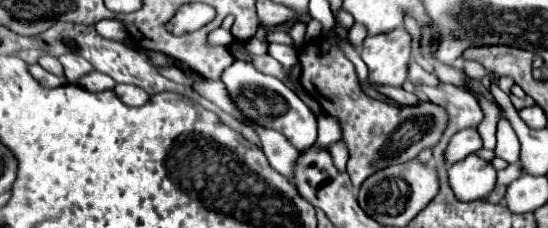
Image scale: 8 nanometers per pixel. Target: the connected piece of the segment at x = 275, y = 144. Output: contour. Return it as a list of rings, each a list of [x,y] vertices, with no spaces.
[[[253,126],[259,132],[261,144],[263,144],[263,152],[269,160],[269,164],[283,174],[285,178],[289,178],[289,182],[293,182],[293,168],[291,162],[297,162],[299,152],[287,142],[287,138],[283,138],[281,134],[273,132],[273,130],[263,130],[259,126]]]

